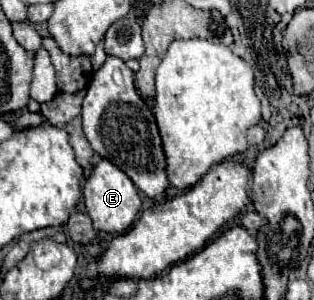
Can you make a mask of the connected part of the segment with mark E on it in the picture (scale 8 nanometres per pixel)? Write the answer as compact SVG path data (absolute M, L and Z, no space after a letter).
M101 159L95 165L95 169L91 171L91 175L87 177L87 181L83 185L83 199L85 199L87 213L93 221L93 227L97 231L105 231L105 233L113 233L113 235L125 233L133 225L133 221L139 213L139 207L141 207L141 197L139 197L137 187L133 185L133 181L107 159Z

